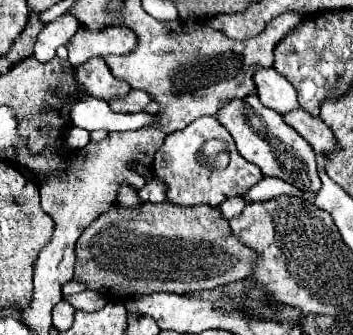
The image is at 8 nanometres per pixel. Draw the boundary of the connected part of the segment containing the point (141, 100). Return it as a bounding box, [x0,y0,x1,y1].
[111,91,151,113]

